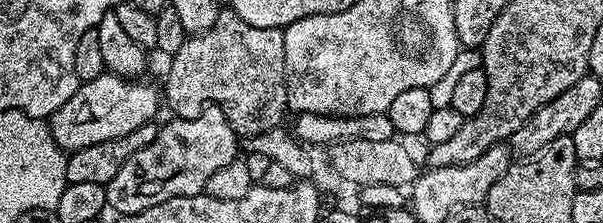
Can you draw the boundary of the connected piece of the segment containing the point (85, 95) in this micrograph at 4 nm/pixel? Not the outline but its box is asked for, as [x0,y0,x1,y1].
[47,72,159,152]

